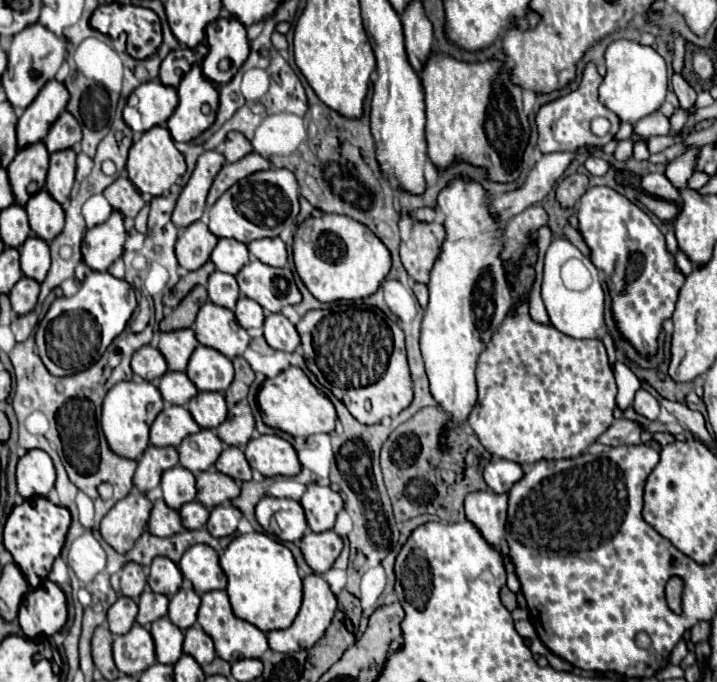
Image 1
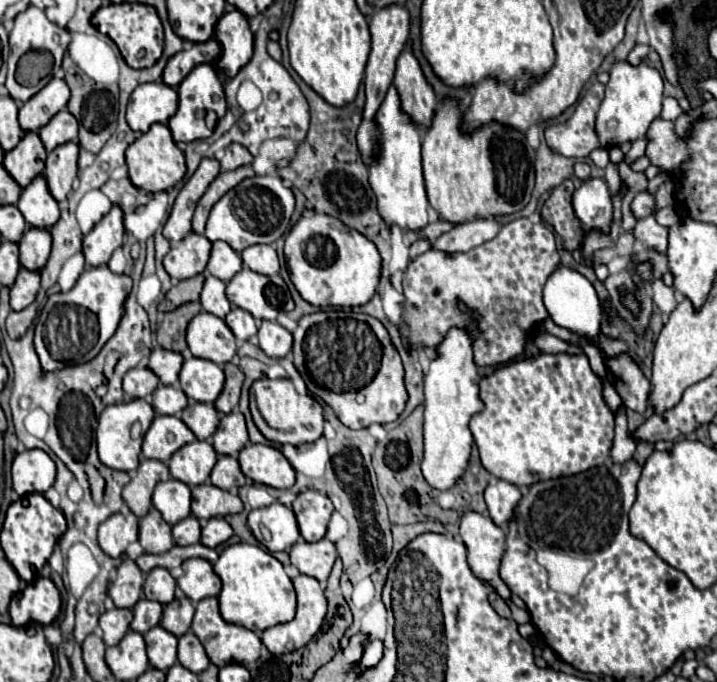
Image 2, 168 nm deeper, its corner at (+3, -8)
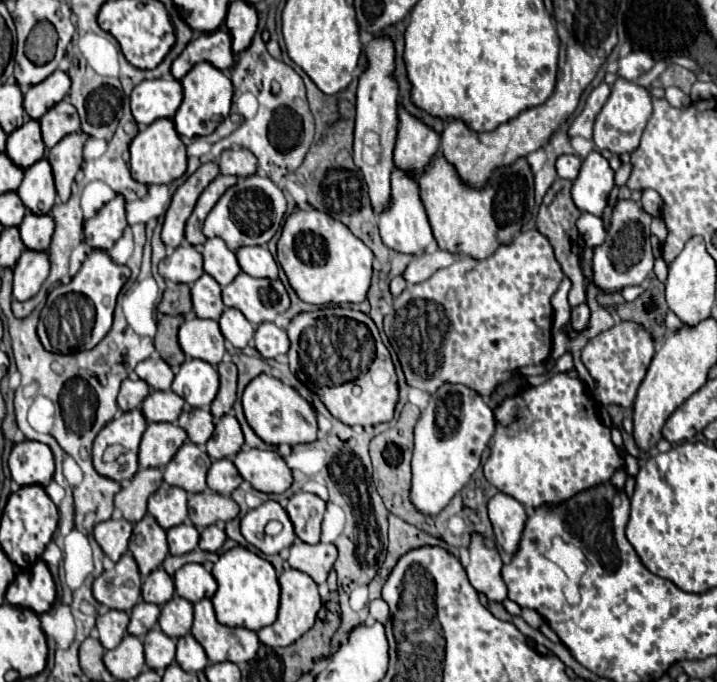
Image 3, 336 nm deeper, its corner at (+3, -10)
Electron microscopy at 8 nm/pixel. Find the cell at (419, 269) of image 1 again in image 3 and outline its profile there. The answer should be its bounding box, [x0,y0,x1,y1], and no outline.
[387,229,563,397]

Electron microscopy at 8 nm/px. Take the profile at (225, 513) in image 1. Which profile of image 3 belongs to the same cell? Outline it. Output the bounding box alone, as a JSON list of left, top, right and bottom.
[199,525,227,553]

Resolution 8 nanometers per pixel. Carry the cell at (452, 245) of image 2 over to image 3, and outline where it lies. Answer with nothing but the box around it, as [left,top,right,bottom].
[401,251,457,285]

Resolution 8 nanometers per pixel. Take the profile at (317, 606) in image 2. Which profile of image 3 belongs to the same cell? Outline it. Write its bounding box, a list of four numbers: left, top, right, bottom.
[257,569,321,647]

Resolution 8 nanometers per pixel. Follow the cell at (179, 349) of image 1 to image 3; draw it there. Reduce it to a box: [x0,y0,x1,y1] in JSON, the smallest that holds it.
[135,359,173,391]

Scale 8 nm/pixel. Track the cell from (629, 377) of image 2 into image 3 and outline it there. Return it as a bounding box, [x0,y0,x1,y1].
[581,321,655,407]

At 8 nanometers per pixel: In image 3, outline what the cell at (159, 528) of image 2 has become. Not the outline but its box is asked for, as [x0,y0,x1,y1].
[129,515,169,577]

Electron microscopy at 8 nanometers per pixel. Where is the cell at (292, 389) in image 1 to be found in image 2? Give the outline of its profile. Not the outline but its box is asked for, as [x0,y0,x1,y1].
[249,379,325,445]

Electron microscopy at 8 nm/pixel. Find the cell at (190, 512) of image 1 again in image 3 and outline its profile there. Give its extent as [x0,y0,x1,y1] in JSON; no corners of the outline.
[167,523,199,555]

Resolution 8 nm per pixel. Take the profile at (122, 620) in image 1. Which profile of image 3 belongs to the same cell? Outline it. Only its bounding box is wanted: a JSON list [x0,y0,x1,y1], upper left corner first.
[97,611,129,649]

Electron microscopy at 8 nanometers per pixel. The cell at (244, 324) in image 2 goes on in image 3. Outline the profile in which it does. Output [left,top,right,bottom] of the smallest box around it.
[219,309,255,349]

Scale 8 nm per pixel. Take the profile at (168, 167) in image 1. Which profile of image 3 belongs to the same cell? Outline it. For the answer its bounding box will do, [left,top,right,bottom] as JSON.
[131,119,187,185]

